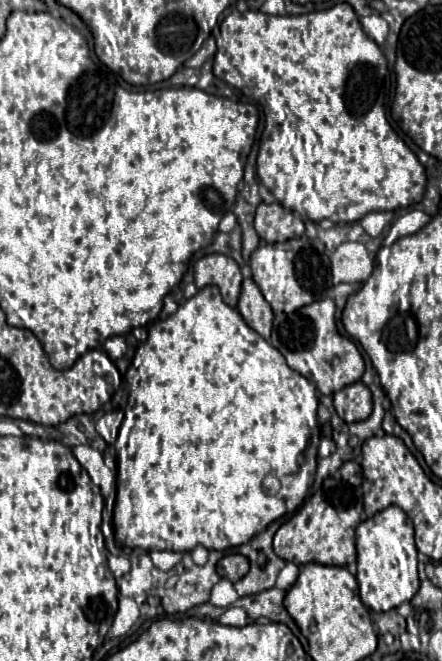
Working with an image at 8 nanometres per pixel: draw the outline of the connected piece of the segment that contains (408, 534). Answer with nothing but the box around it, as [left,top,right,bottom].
[356,506,418,612]

